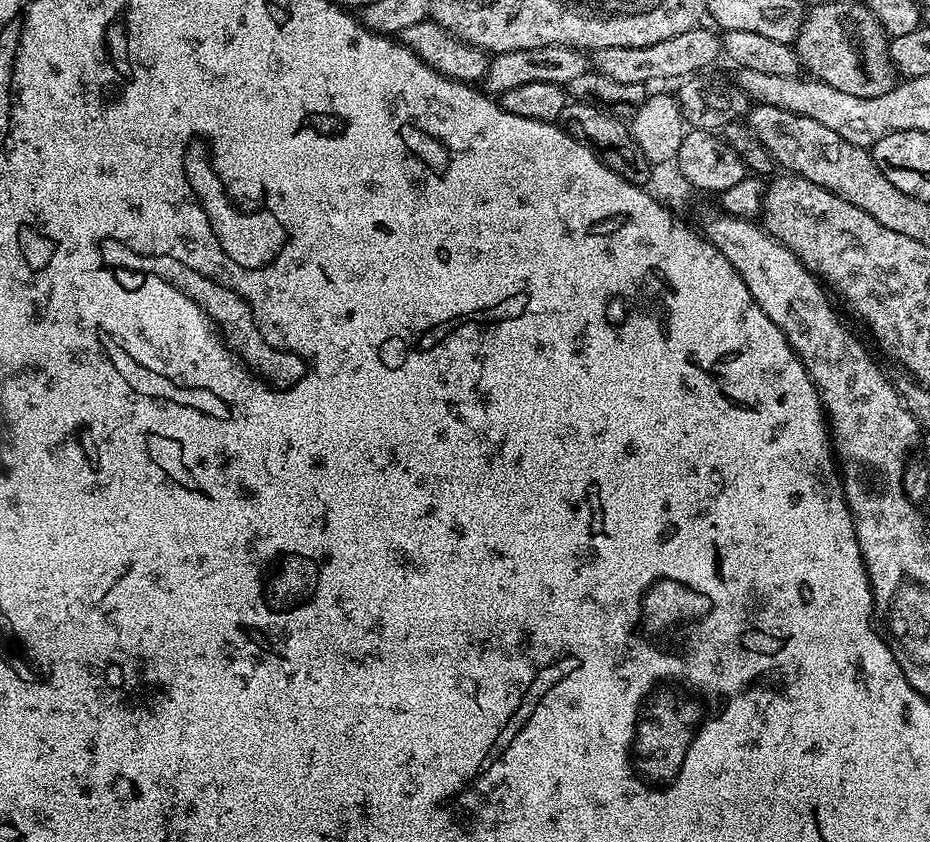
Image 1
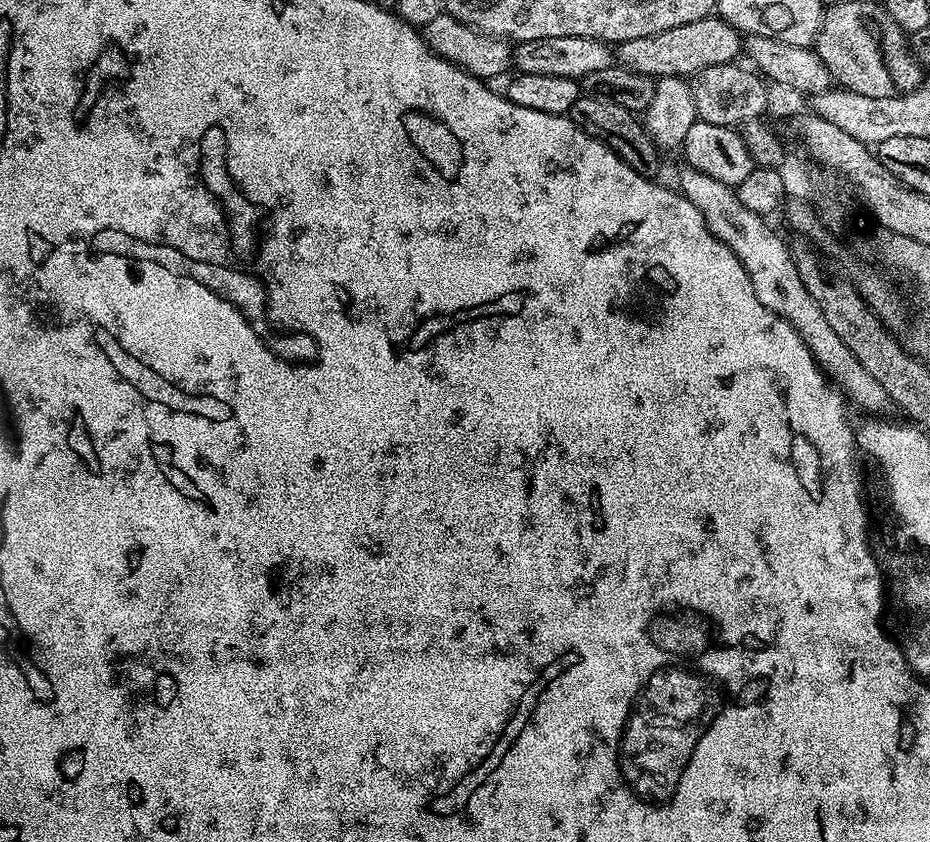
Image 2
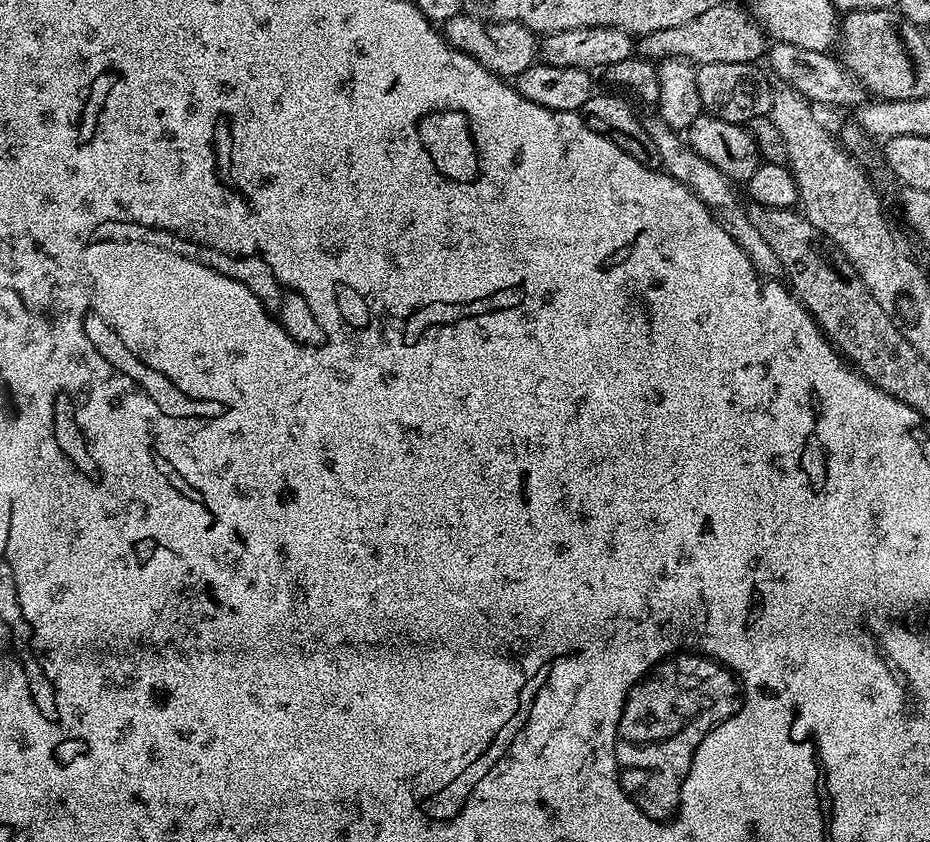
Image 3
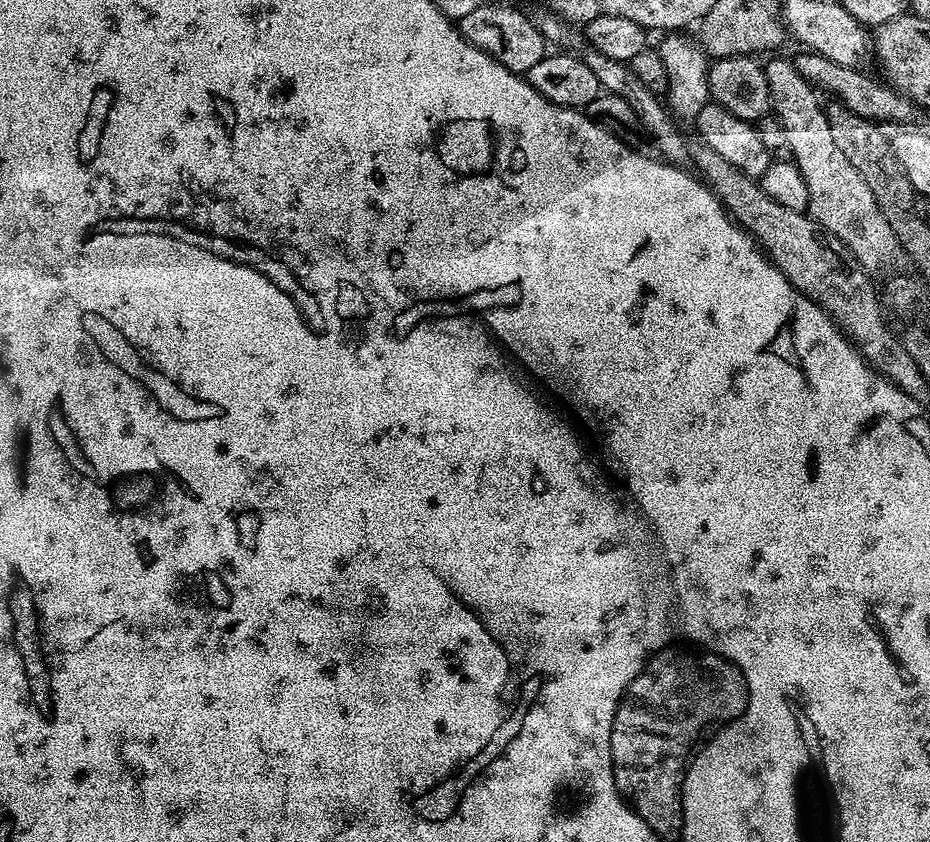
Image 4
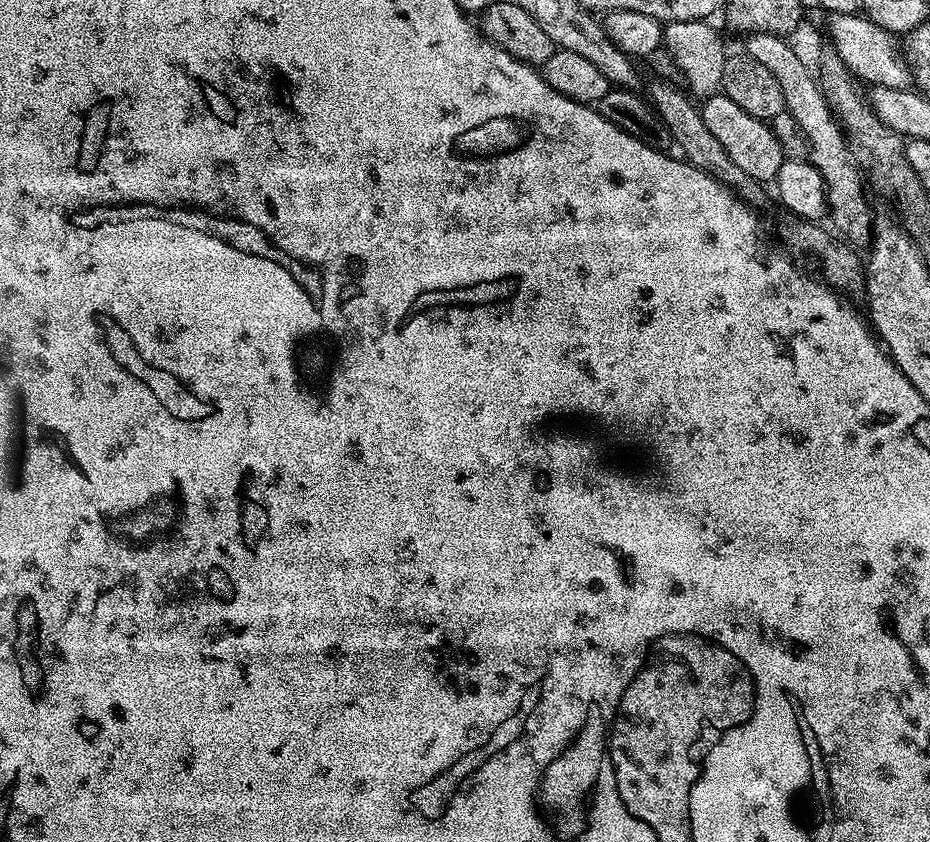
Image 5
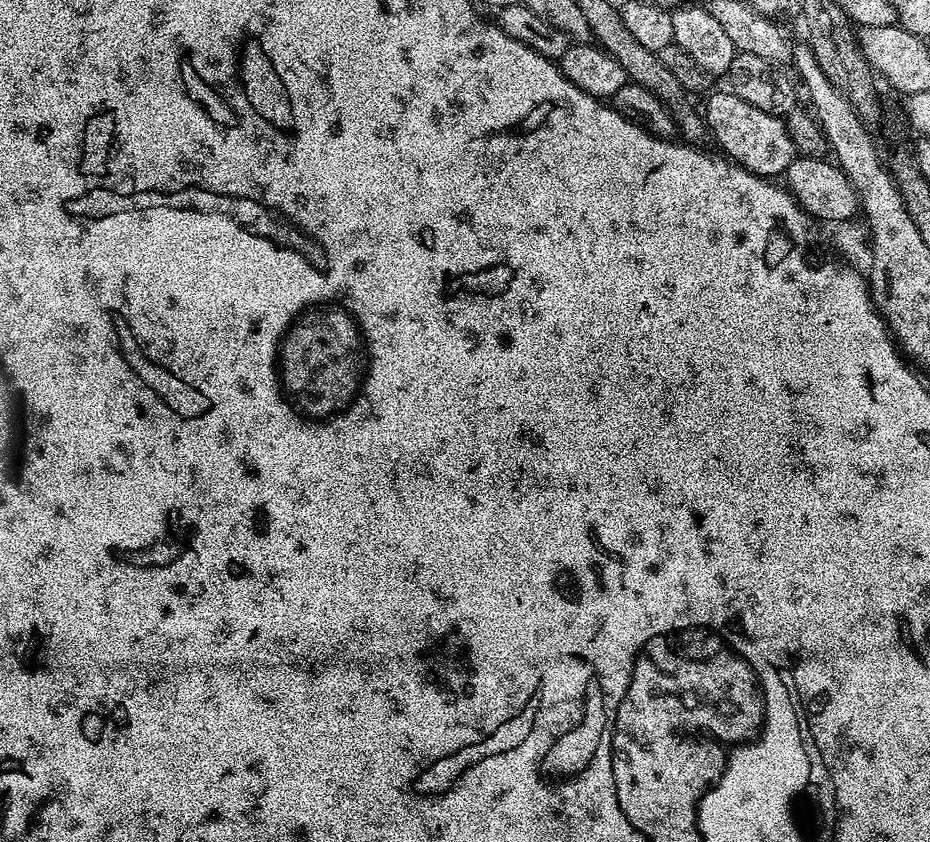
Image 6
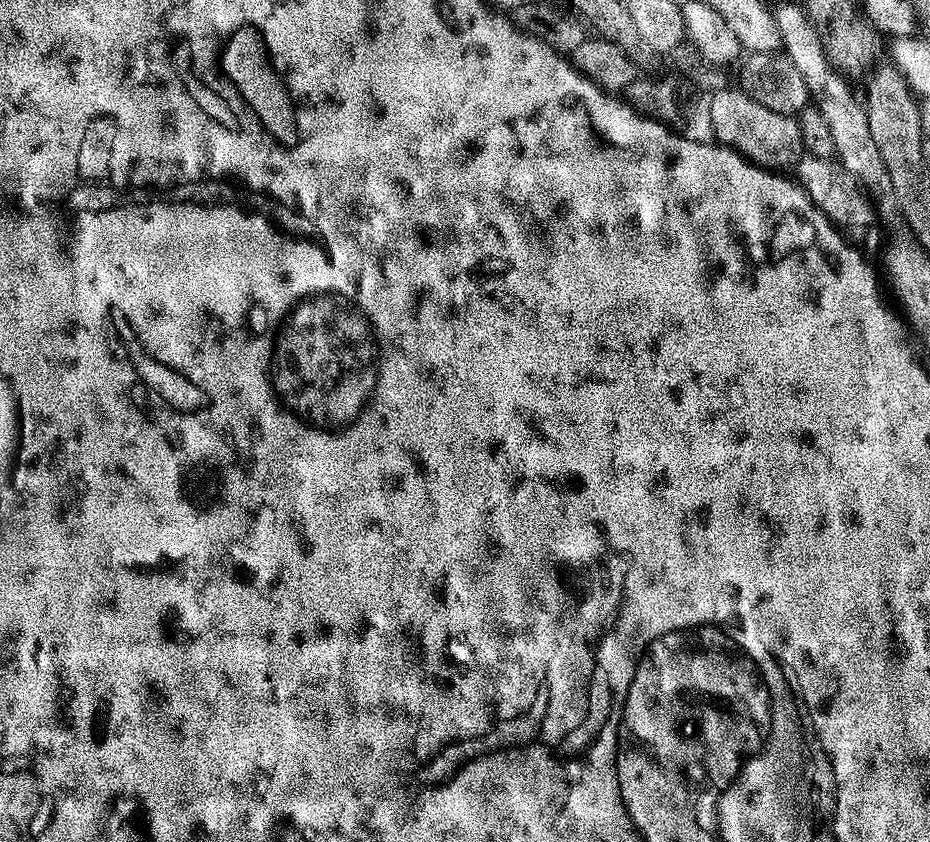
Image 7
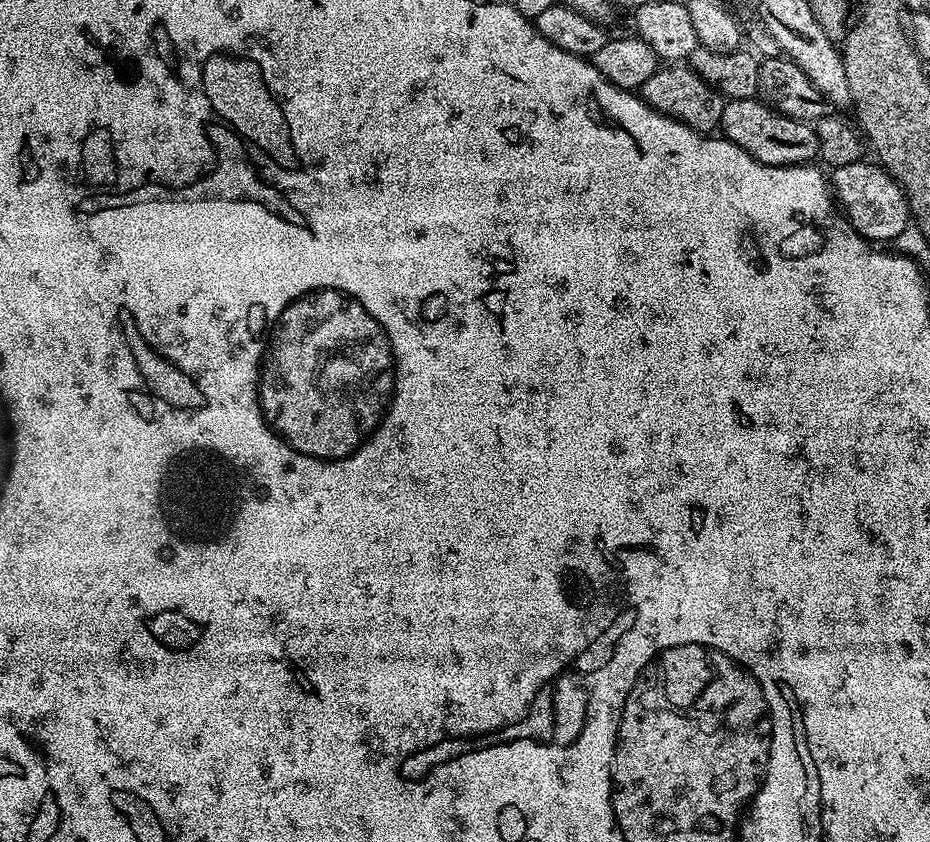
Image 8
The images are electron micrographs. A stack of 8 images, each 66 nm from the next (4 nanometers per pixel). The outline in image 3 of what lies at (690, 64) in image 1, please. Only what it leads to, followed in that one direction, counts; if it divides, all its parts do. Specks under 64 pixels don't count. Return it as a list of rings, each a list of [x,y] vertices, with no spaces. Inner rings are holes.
[[[717,2],[714,6],[710,6],[710,10],[706,10],[706,14],[698,14],[698,18],[690,18],[690,22],[682,26],[654,30],[650,34],[639,37],[639,55],[653,62],[687,60],[693,66],[710,62],[756,64],[759,56],[761,59],[767,53],[770,40],[751,12],[739,3],[736,4]]]

